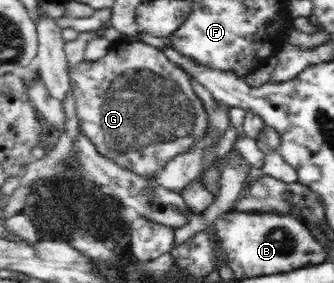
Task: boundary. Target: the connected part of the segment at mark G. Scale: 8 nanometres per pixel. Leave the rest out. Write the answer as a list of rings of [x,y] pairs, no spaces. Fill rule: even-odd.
[[[139,37],[111,46],[106,56],[98,60],[84,60],[76,66],[69,67],[69,77],[82,133],[96,145],[102,156],[114,162],[120,162],[123,167],[128,167],[136,174],[154,178],[157,171],[172,156],[184,152],[192,141],[196,142],[204,136],[207,128],[206,113],[204,113],[202,101],[193,91],[190,78],[174,63],[170,63],[164,53],[146,44]]]

